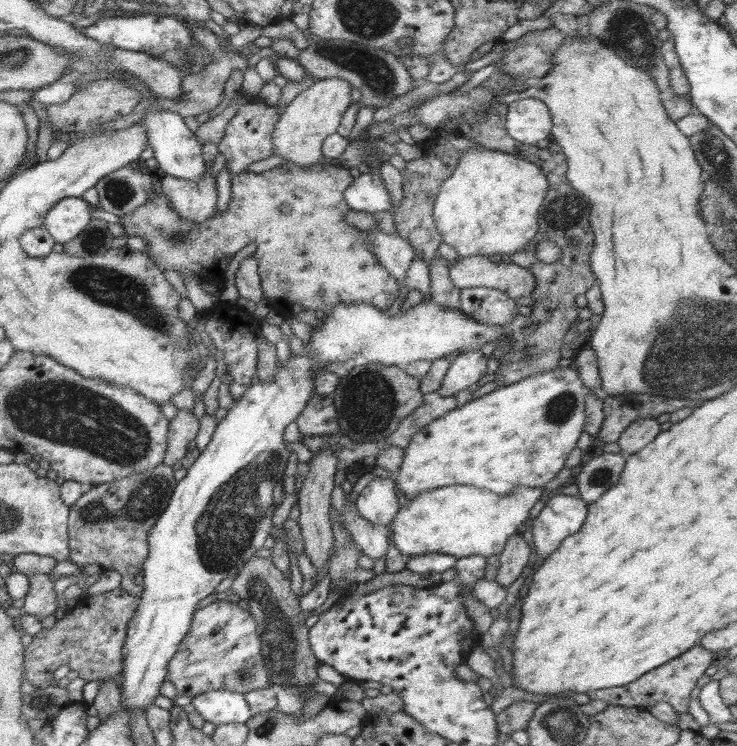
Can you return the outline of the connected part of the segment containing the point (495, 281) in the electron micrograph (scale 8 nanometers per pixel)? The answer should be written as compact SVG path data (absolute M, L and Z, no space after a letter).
M484 256L460 257L458 262L449 266L449 277L459 289L478 288L478 286L498 289L508 293L511 300L532 296L534 285L536 285L534 276L526 268L514 263L490 262L489 258Z

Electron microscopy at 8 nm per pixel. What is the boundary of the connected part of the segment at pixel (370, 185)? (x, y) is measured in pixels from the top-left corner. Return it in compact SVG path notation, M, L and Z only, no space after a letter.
M373 173L356 178L344 194L351 209L365 213L388 212L392 208L392 195L383 179Z

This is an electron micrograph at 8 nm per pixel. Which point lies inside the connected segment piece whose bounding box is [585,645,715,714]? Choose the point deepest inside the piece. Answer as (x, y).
(672, 682)

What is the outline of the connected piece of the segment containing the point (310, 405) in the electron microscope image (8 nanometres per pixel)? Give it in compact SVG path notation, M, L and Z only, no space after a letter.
M313 394L298 418L296 424L301 435L322 436L341 432L338 413L331 396Z

